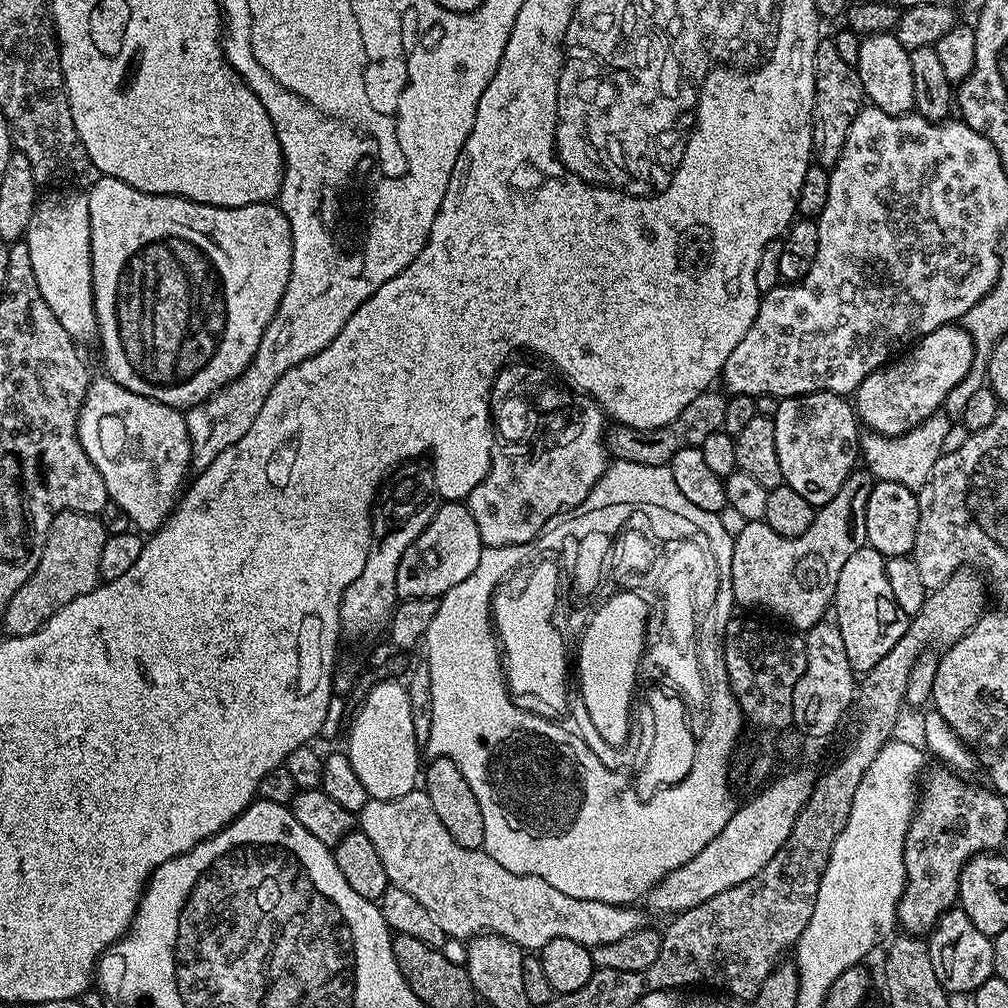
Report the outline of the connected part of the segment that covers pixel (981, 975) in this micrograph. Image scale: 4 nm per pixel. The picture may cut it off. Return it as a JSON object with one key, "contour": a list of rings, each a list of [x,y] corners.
{"contour":[[[954,906],[944,912],[942,918],[934,925],[926,943],[930,950],[930,963],[934,966],[934,974],[938,974],[938,982],[942,982],[944,991],[949,994],[968,992],[974,994],[982,982],[986,982],[994,974],[993,937],[982,934],[970,918]]]}

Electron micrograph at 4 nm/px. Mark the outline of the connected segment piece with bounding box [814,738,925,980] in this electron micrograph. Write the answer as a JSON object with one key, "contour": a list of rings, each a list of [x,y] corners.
{"contour":[[[896,739],[882,746],[862,782],[851,789],[854,802],[846,805],[848,817],[820,879],[822,892],[816,895],[814,906],[824,906],[824,938],[830,938],[830,980],[834,974],[857,967],[863,961],[860,959],[883,936],[891,937],[892,928],[897,927],[896,907],[906,878],[904,839],[918,803],[918,777],[925,753],[908,740]]]}

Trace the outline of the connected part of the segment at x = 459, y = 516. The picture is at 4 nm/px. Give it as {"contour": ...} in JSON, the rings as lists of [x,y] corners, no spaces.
{"contour":[[[441,503],[430,526],[426,526],[426,530],[422,530],[422,534],[410,542],[406,554],[402,554],[402,562],[398,562],[397,597],[400,600],[413,600],[443,596],[474,572],[485,547],[467,503]]]}

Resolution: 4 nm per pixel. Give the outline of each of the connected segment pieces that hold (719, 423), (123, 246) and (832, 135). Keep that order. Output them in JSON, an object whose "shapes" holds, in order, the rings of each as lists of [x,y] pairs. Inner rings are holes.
{"shapes":[[[[709,390],[698,394],[674,422],[666,422],[666,426],[657,428],[638,428],[631,424],[621,424],[613,427],[607,433],[606,447],[608,455],[613,461],[634,462],[638,466],[658,466],[659,468],[671,465],[674,454],[678,450],[700,448],[710,434],[721,431],[725,427],[724,419],[728,416],[729,397],[723,391]]],[[[106,175],[96,179],[100,180],[93,182],[92,189],[87,189],[86,195],[90,206],[92,301],[96,311],[98,341],[100,340],[100,348],[104,351],[104,364],[108,367],[105,368],[107,375],[111,376],[114,382],[126,386],[126,390],[134,390],[134,394],[142,394],[171,408],[181,410],[194,408],[238,379],[256,356],[258,342],[262,342],[262,334],[266,326],[270,326],[282,302],[286,282],[290,278],[292,265],[290,222],[284,211],[272,202],[247,204],[237,208],[219,208],[209,204],[199,204],[193,200],[183,200],[181,196],[155,196],[138,190],[118,178]]],[[[821,39],[814,62],[816,101],[812,111],[812,155],[821,168],[831,169],[842,154],[846,134],[865,103],[864,87],[853,65],[846,63],[836,49],[835,39]]]]}

